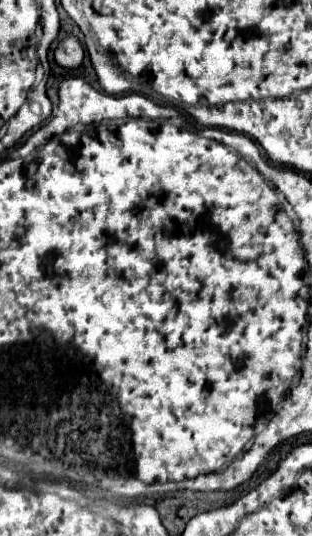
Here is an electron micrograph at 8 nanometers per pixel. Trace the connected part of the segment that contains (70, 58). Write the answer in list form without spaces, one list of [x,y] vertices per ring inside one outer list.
[[[67,36],[59,40],[55,48],[55,62],[63,68],[77,68],[83,60],[83,46],[75,36]]]

